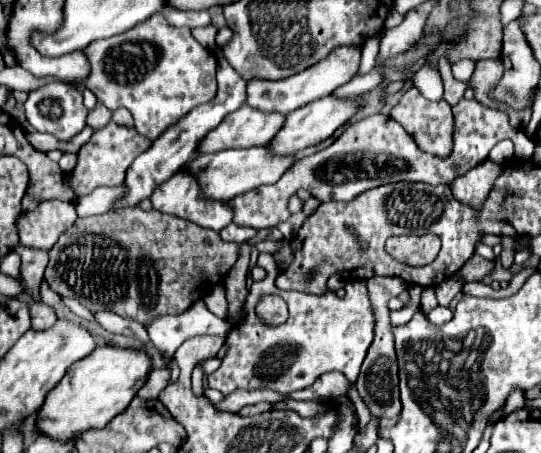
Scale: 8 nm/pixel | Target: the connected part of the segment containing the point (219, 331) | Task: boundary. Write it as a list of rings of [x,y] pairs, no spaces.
[[[197,301],[193,307],[189,307],[189,311],[183,311],[181,315],[159,315],[145,327],[151,343],[161,349],[165,359],[173,359],[177,347],[191,337],[227,337],[227,331],[231,329],[229,323],[217,319],[211,311],[207,311],[203,301]]]

